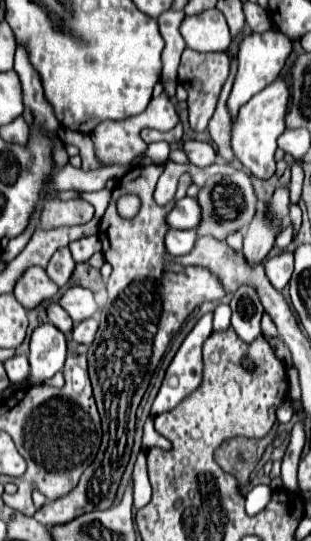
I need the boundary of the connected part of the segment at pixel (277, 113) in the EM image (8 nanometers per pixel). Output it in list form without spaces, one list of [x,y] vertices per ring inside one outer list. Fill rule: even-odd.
[[[277,77],[271,85],[267,85],[261,93],[257,93],[249,103],[241,107],[239,117],[233,123],[233,129],[231,129],[233,153],[243,163],[243,167],[261,181],[267,181],[275,175],[277,137],[285,131],[287,107],[289,107],[289,83],[285,77]]]

